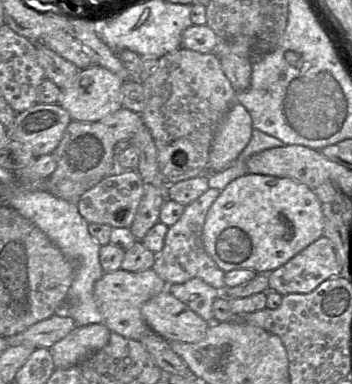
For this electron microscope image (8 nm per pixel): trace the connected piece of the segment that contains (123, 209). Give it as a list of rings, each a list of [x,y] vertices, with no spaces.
[[[116,170],[112,175],[86,191],[77,208],[88,223],[106,224],[115,228],[129,228],[144,194],[143,181],[136,170]]]

